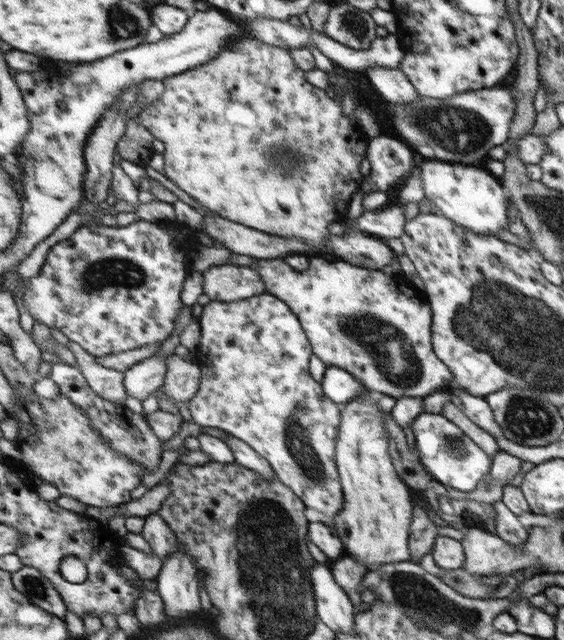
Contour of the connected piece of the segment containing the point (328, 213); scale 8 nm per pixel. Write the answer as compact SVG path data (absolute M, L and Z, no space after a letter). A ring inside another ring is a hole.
M251 37L238 38L232 44L226 44L226 48L214 60L190 69L188 72L170 76L166 78L165 83L167 91L159 101L156 101L150 108L133 114L142 125L150 127L152 133L165 143L166 149L163 153L166 161L164 175L192 198L195 198L202 206L214 211L214 215L220 213L222 217L249 225L254 229L261 229L261 231L271 235L278 235L287 239L296 237L308 241L308 244L312 244L319 251L324 251L326 244L328 244L327 239L332 235L330 225L344 221L348 199L356 191L356 187L348 187L348 183L354 183L354 185L362 183L360 163L366 159L366 147L368 147L368 133L364 135L360 125L352 125L352 121L346 117L344 105L340 101L332 99L328 95L328 90L315 87L306 79L306 70L298 66L293 53L289 49L262 43L258 38ZM284 151L294 151L300 157L300 163L294 162L298 165L278 165L280 157L278 153L282 155Z

